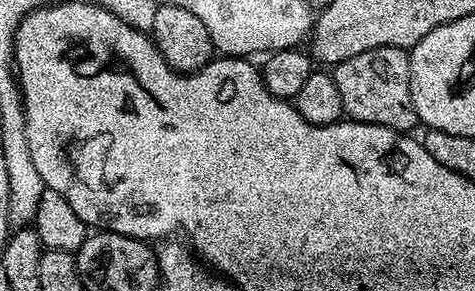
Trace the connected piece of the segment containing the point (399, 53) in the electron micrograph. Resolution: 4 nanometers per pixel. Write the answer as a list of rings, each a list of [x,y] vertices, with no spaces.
[[[381,47],[368,49],[356,57],[348,57],[348,61],[333,64],[332,74],[336,81],[336,89],[340,89],[340,101],[344,101],[344,112],[353,122],[384,125],[394,131],[413,132],[419,126],[418,114],[412,105],[412,89],[410,88],[410,56],[400,47]]]

